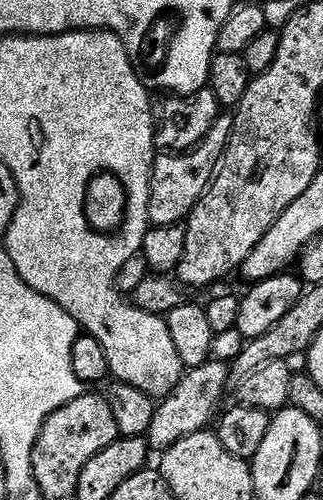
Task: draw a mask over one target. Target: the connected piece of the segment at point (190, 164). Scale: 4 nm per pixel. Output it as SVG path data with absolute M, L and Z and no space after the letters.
M222 113L211 124L207 136L191 152L161 152L153 159L149 181L149 221L153 226L175 226L184 223L199 200L213 183L221 156L229 146L233 131L233 114Z

